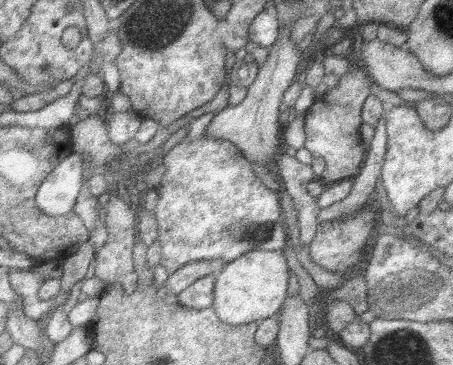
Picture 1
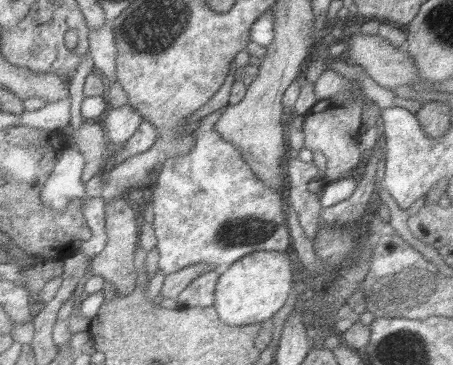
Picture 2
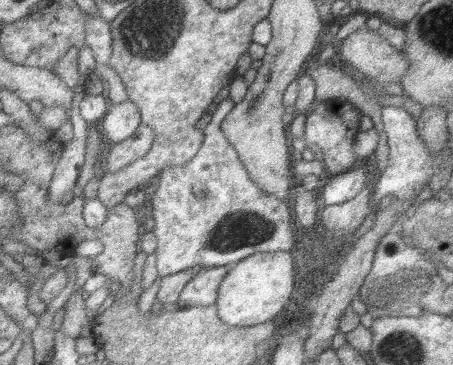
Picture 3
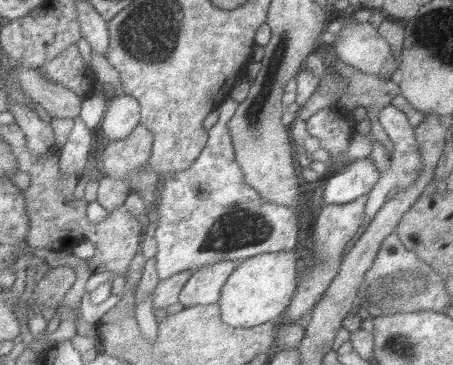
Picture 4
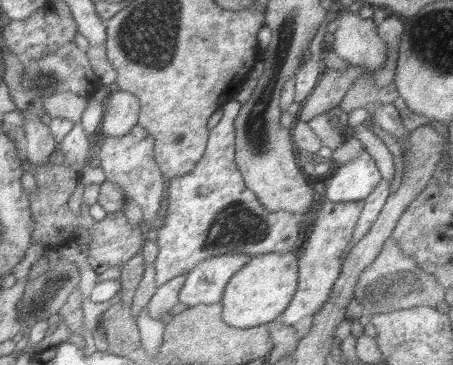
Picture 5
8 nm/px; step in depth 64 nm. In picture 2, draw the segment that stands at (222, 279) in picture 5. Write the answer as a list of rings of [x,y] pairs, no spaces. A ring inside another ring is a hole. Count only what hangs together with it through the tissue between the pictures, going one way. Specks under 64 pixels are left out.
[[[221,266],[213,272],[207,272],[203,276],[199,276],[179,298],[177,298],[177,306],[179,308],[211,308],[217,302],[217,286],[219,280],[223,278],[223,274],[229,270],[231,266]]]

